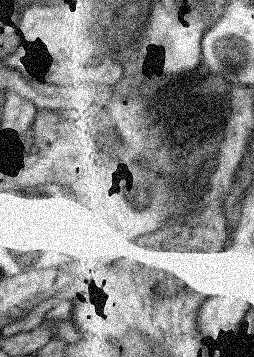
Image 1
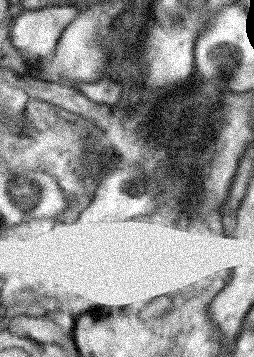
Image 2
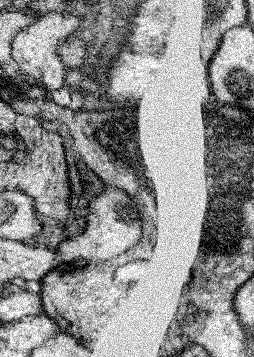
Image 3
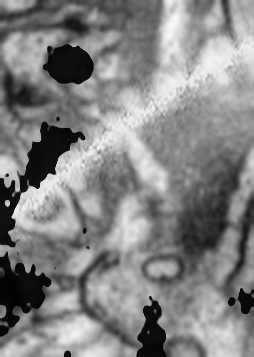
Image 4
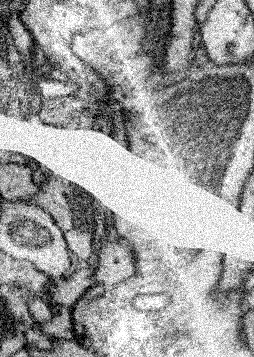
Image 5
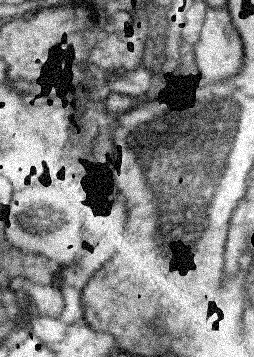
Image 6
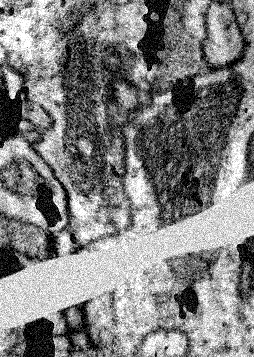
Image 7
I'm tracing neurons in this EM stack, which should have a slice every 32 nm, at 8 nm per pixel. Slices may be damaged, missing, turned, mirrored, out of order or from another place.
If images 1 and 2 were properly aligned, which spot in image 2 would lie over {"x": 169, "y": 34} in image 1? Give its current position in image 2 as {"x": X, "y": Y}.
{"x": 162, "y": 47}

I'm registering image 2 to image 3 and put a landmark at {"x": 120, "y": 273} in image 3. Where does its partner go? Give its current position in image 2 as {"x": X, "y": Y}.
{"x": 143, "y": 314}

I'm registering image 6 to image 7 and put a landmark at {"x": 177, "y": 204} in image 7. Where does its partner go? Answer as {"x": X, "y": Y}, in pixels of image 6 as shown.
{"x": 172, "y": 208}

